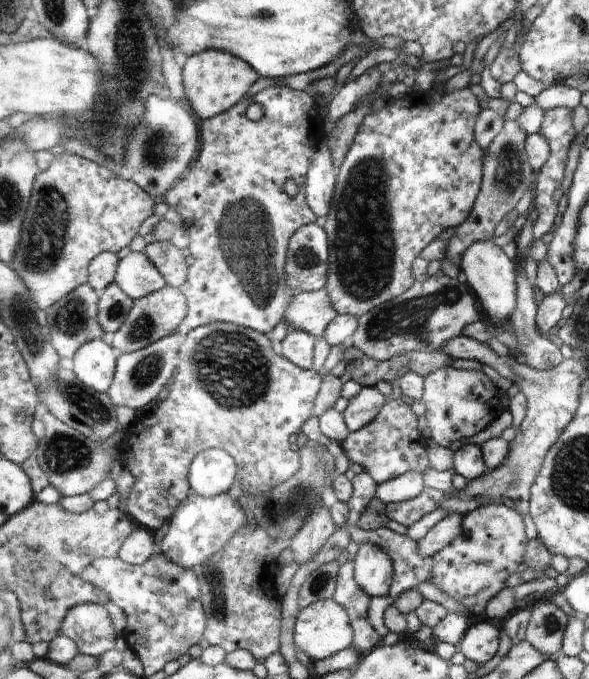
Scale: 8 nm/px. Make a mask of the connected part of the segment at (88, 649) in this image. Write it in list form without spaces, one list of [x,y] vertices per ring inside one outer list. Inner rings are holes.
[[[84,603],[72,608],[63,626],[64,635],[70,636],[82,654],[99,658],[114,650],[118,644],[118,630],[110,610],[98,603]]]

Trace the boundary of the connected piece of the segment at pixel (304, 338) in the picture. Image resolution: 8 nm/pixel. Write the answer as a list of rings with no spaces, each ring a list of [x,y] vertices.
[[[287,330],[286,338],[278,342],[284,358],[303,369],[312,369],[312,357],[316,338],[301,330]]]

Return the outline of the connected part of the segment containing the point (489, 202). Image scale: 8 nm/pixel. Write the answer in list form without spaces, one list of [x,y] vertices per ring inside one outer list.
[[[507,117],[502,124],[502,130],[496,134],[492,140],[486,157],[483,159],[483,184],[479,196],[476,198],[474,209],[471,216],[460,226],[456,226],[453,235],[446,240],[443,257],[440,262],[450,261],[452,264],[460,266],[464,252],[474,244],[482,240],[492,240],[492,232],[496,224],[516,206],[520,196],[530,190],[530,186],[536,182],[536,174],[528,164],[526,153],[524,152],[524,140],[526,134],[520,130],[518,122]]]

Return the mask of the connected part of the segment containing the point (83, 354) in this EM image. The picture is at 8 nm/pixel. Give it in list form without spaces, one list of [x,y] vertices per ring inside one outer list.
[[[106,338],[86,342],[70,364],[76,376],[98,392],[109,393],[119,365],[118,350]]]

